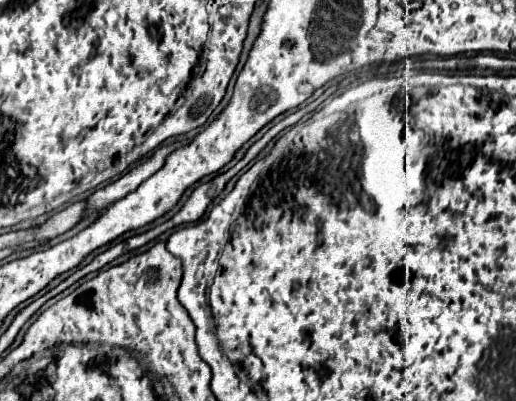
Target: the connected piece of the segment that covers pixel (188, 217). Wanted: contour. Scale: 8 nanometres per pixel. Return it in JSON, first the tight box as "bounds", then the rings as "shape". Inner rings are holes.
{"bounds":[142,171,230,245],"shape":[[[226,171],[226,173],[218,175],[218,177],[212,179],[212,181],[198,185],[198,187],[194,189],[194,193],[190,195],[190,199],[186,201],[186,205],[184,205],[170,221],[166,221],[166,223],[162,223],[162,225],[158,225],[158,227],[154,227],[154,229],[150,229],[150,231],[146,231],[146,233],[142,235],[142,245],[154,241],[158,235],[162,235],[164,231],[168,231],[168,229],[172,229],[172,227],[180,227],[180,225],[186,225],[186,223],[196,223],[196,221],[206,213],[206,209],[208,209],[208,205],[212,203],[212,199],[218,195],[218,183],[220,183],[220,191],[226,187],[226,183],[230,181],[228,175],[230,175],[230,173]]]}

